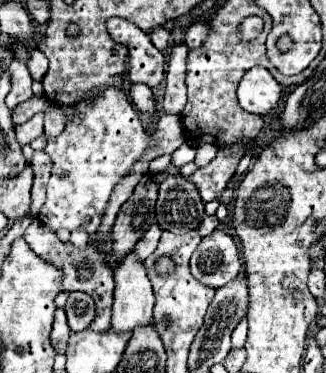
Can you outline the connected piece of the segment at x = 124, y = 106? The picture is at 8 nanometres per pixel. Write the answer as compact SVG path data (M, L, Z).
M103 89L89 101L75 105L75 115L65 131L47 141L45 153L51 157L51 177L47 183L47 199L41 207L41 223L49 229L83 229L95 233L109 195L117 181L127 175L129 167L149 147L151 135L145 133L141 121L121 89Z

